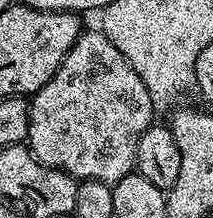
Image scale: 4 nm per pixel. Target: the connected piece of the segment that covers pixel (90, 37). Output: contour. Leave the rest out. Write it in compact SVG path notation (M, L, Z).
M85 31L71 51L67 51L59 71L55 71L53 78L39 92L32 94L27 145L43 164L52 169L62 169L81 181L116 183L134 172L139 139L154 121L151 95L147 93L147 87L143 87L143 79L135 75L135 67L123 59L123 51L119 51L105 33Z

